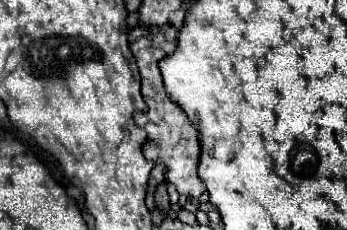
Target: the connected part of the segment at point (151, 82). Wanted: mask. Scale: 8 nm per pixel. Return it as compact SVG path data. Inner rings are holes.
M139 37L131 45L131 53L137 61L139 73L141 73L141 93L147 103L147 111L135 115L135 123L149 133L149 143L145 145L143 153L149 161L165 165L165 179L175 185L179 195L183 197L199 197L205 191L203 181L197 175L197 159L199 159L199 145L197 145L197 131L189 123L187 115L181 113L177 103L169 99L163 87L163 79L159 73L159 61L165 57L165 51L155 47L147 37Z

